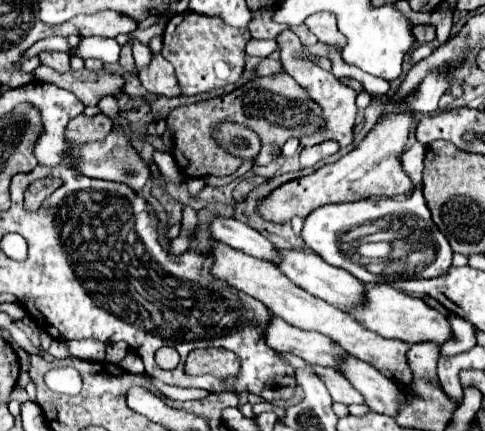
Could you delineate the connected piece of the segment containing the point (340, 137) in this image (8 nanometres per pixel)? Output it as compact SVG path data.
M290 29L282 31L276 37L278 43L278 53L280 53L280 61L286 69L286 73L302 87L306 87L310 91L310 97L324 109L324 129L316 131L312 137L302 139L302 145L314 145L314 143L322 143L326 139L334 139L340 143L340 147L346 147L352 143L354 135L352 135L352 127L354 127L354 117L356 117L356 91L348 85L344 85L342 81L338 81L332 73L324 71L314 59L312 53L300 43L298 35Z

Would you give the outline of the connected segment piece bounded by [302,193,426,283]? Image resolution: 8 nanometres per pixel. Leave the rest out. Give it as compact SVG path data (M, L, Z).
M416 193L408 201L398 201L398 199L364 199L364 201L342 203L342 205L324 205L324 207L318 207L316 211L312 211L312 215L306 217L304 229L302 229L302 239L326 263L330 263L334 267L340 267L340 269L346 269L348 273L352 273L362 283L376 283L380 279L380 275L370 273L364 265L354 261L350 255L344 255L344 251L342 251L342 235L346 231L354 229L354 227L372 223L372 221L376 221L380 217L388 217L388 215L408 215L408 213L412 213L418 219L424 219L422 211L426 211L424 199L416 199Z

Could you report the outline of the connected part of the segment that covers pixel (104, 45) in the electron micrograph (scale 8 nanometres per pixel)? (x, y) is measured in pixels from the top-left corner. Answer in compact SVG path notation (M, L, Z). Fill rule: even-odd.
M82 37L78 47L70 49L70 57L86 59L98 59L102 63L116 63L120 53L120 45L112 37Z

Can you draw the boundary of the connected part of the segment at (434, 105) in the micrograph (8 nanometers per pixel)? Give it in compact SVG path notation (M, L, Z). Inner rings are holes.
M432 73L424 79L424 83L418 87L418 91L408 101L408 109L416 113L434 113L438 111L438 99L448 89L446 77L440 73Z

